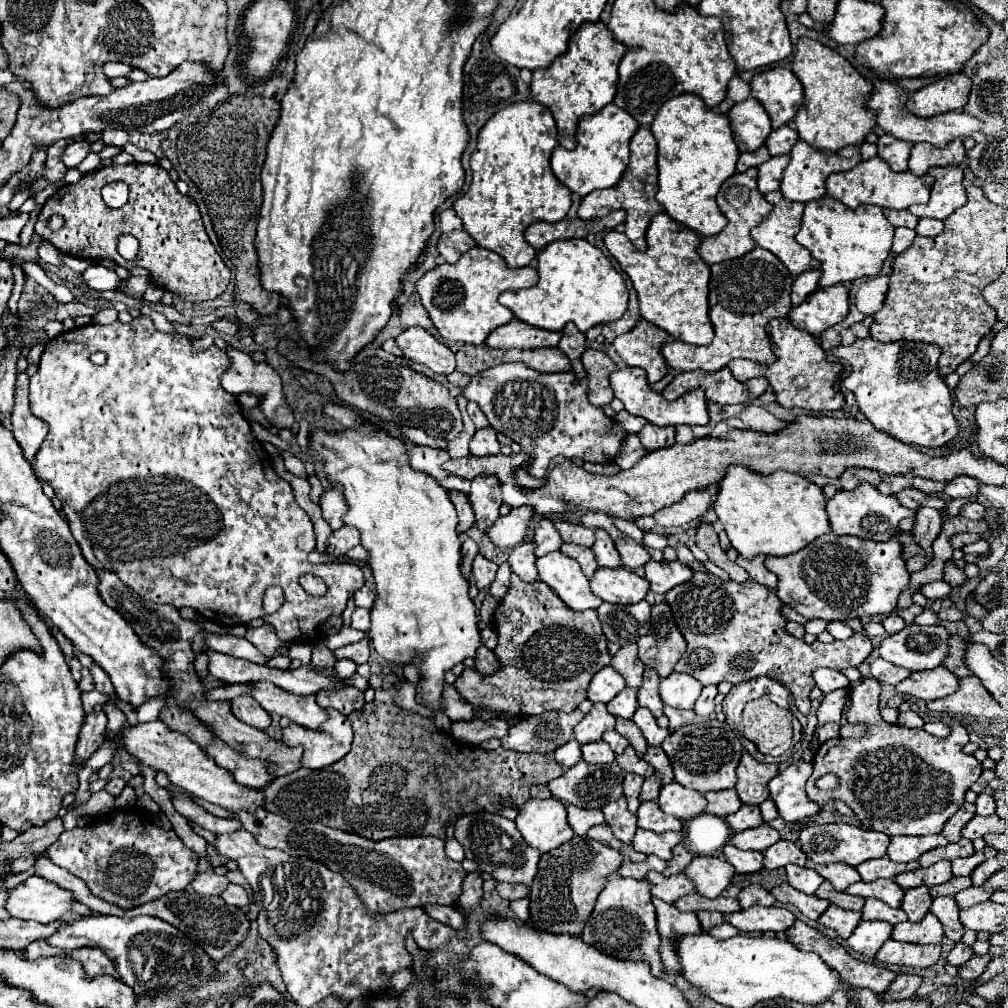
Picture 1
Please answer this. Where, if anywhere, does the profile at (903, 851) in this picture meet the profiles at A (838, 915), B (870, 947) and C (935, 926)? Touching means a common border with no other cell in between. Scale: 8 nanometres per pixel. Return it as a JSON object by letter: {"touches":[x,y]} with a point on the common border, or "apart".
{"A":"apart","B":"apart","C":"apart"}

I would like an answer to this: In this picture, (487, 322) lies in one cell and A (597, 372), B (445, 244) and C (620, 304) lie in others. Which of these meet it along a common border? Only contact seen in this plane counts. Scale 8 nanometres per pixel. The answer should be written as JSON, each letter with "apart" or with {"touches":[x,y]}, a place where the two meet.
{"A":"apart","B":{"touches":[460,256]},"C":{"touches":[516,289]}}

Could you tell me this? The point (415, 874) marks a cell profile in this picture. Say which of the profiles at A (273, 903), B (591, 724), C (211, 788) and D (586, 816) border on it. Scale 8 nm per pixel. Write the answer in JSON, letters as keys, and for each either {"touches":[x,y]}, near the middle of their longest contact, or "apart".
{"A":{"touches":[330,869]},"B":"apart","C":{"touches":[249,812]},"D":"apart"}

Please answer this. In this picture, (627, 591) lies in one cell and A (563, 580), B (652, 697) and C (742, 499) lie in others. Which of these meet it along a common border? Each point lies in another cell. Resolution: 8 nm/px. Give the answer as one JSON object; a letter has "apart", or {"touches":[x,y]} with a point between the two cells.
{"A":{"touches":[593,591]},"B":"apart","C":"apart"}

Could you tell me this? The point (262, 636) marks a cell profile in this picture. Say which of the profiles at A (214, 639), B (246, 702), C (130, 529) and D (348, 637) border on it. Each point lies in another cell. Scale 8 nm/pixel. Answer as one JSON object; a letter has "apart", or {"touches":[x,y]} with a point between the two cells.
{"A":{"touches":[255,647]},"B":"apart","C":{"touches":[277,633]},"D":"apart"}

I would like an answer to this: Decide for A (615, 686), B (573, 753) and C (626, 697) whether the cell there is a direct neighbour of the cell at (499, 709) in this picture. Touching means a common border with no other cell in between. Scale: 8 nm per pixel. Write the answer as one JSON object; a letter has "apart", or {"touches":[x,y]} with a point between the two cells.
{"A":{"touches":[591,678]},"B":"apart","C":"apart"}

